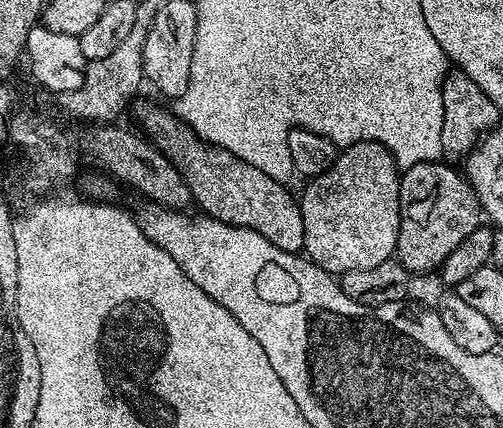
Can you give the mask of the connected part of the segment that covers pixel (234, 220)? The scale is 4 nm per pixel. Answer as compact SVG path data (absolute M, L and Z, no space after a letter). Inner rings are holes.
M160 108L154 109L145 118L144 128L147 139L151 140L168 157L171 164L180 171L182 178L188 183L188 189L192 192L195 207L200 207L197 209L203 215L213 216L215 220L221 220L224 224L254 230L258 234L262 234L262 238L274 242L274 246L278 246L278 250L299 253L303 249L304 227L302 226L300 206L297 197L291 196L285 185L270 178L270 174L262 174L262 170L258 166L250 166L250 162L230 154L226 149L211 147L205 140L200 139L199 135L193 132L187 124L183 123L175 111L163 112Z

